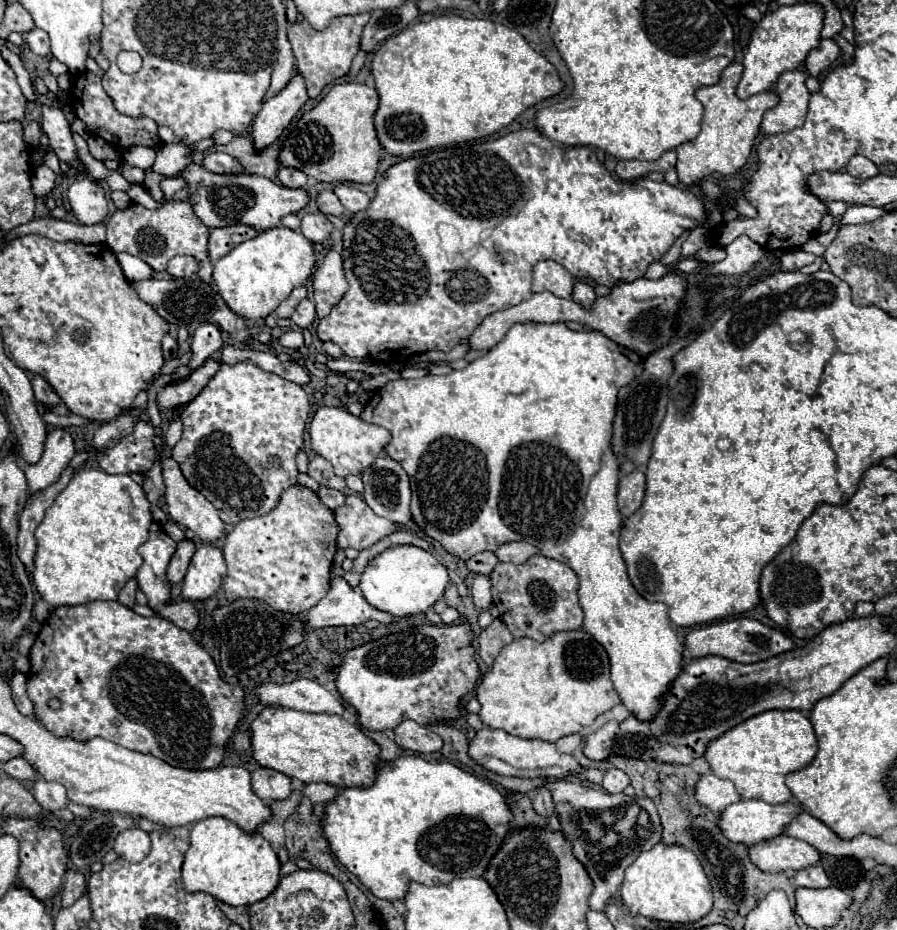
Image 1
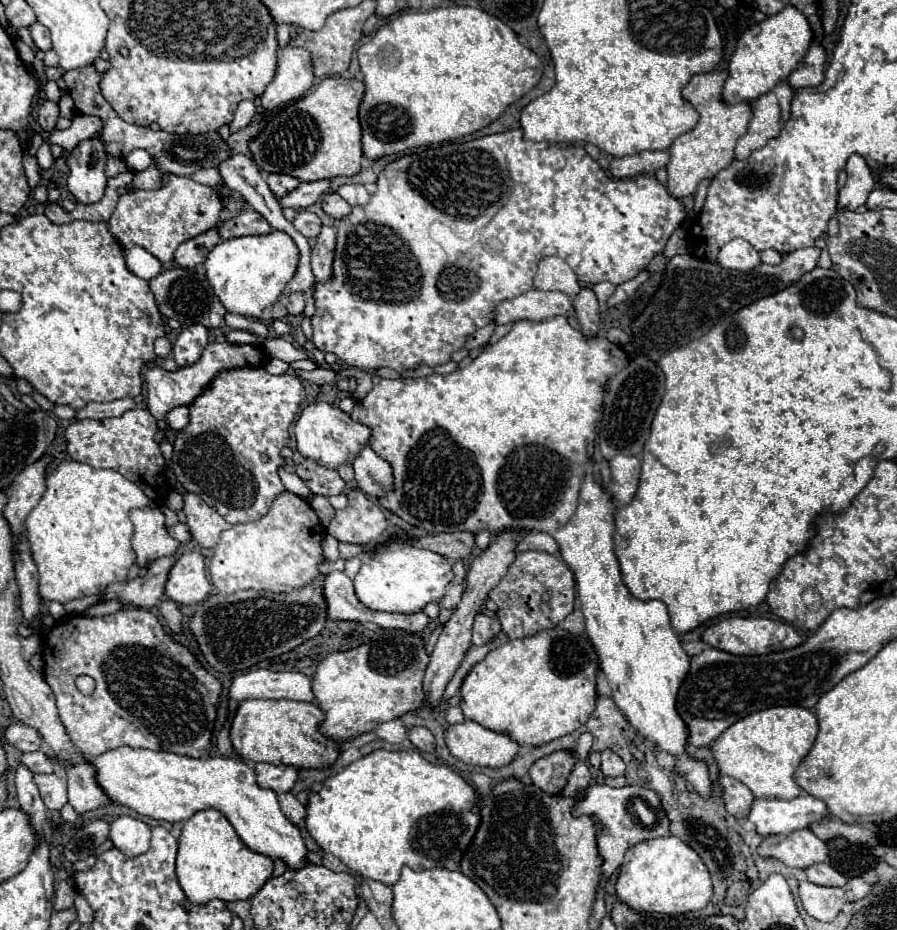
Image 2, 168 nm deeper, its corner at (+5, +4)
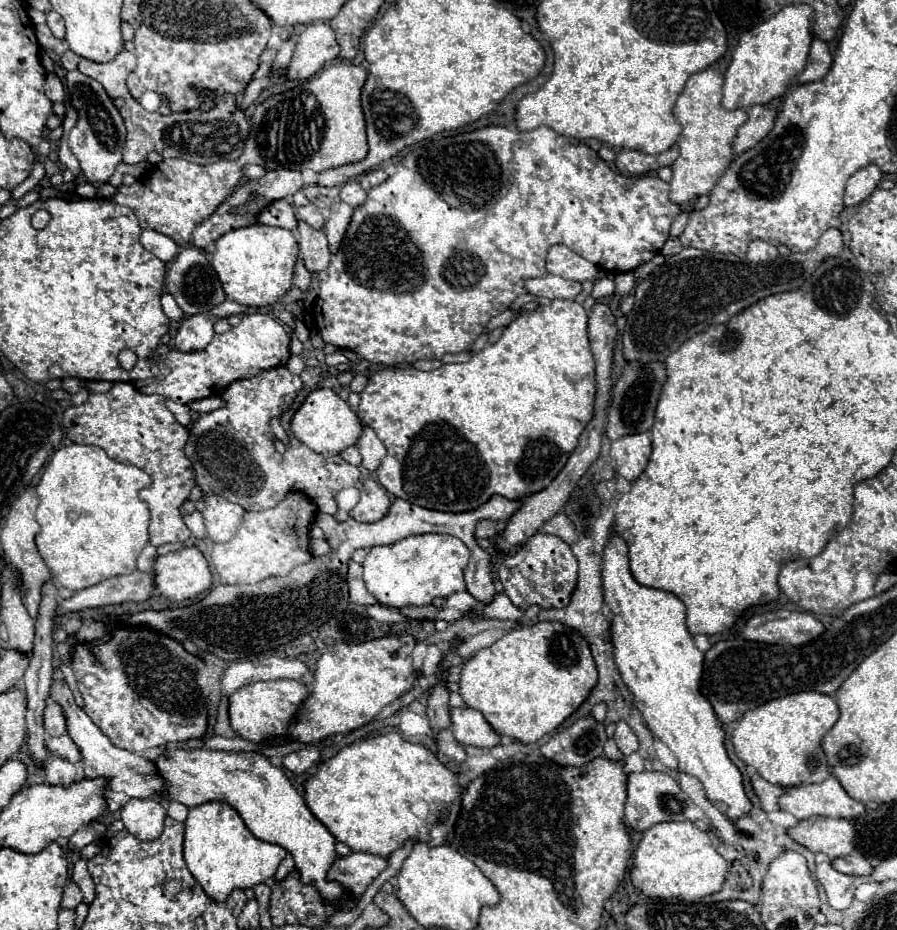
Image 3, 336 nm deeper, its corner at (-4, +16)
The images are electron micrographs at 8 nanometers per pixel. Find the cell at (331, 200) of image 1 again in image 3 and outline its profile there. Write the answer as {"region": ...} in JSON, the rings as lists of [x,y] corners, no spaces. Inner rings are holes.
{"region":[[[349,180],[341,186],[341,200],[351,204],[353,208],[361,206],[365,202],[365,198],[367,198],[367,192],[361,188],[361,184],[357,180]]]}

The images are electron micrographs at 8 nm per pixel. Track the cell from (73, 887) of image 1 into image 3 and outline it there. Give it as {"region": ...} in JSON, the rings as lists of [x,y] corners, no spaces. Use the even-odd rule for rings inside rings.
{"region":[[[67,882],[65,886],[65,892],[63,892],[63,902],[61,902],[61,908],[75,908],[79,902],[83,900],[83,894],[79,890],[79,886],[75,882]]]}

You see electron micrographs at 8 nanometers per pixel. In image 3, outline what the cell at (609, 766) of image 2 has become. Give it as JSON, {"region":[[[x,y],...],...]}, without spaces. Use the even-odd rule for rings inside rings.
{"region":[[[621,720],[621,722],[617,722],[617,730],[615,730],[615,742],[617,742],[617,746],[619,746],[619,750],[627,756],[627,754],[631,754],[631,752],[635,752],[637,748],[639,748],[639,742],[637,742],[637,736],[635,736],[635,732]]]}

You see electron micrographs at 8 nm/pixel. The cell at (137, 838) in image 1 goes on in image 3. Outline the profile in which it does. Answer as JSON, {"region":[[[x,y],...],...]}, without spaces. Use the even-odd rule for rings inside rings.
{"region":[[[131,798],[123,810],[121,810],[121,820],[125,828],[137,836],[139,840],[155,840],[163,832],[163,820],[165,820],[165,808],[159,800],[147,798]]]}

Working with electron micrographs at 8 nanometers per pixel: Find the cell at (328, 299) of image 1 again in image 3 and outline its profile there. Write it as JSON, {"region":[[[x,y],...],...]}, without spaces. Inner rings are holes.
{"region":[[[337,202],[331,206],[329,210],[329,218],[325,222],[325,234],[327,234],[327,240],[329,240],[329,248],[331,248],[331,254],[337,252],[343,236],[345,236],[345,230],[351,222],[351,216],[353,216],[353,208],[345,202]]]}

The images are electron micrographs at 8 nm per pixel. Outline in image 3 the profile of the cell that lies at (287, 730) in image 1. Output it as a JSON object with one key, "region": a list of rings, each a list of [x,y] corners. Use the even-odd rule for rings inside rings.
{"region":[[[269,680],[247,684],[229,696],[231,726],[241,738],[251,740],[255,744],[263,744],[273,736],[287,738],[287,728],[307,696],[309,688],[297,680]]]}

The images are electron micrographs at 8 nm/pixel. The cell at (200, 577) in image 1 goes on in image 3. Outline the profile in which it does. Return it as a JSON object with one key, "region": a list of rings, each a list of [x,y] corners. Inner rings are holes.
{"region":[[[181,548],[159,556],[153,568],[158,592],[177,602],[195,599],[211,588],[211,572],[205,556],[197,548]]]}

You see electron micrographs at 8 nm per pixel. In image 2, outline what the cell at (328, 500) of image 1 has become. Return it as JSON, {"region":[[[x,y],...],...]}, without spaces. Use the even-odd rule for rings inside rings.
{"region":[[[316,494],[316,496],[312,496],[310,506],[312,506],[312,508],[314,508],[314,512],[318,514],[320,522],[322,522],[324,526],[328,526],[328,522],[330,522],[330,520],[332,520],[332,516],[334,516],[334,508],[332,508],[330,500],[328,500],[326,496]]]}

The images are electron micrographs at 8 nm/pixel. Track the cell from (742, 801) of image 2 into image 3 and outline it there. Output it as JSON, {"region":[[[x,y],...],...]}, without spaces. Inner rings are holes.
{"region":[[[753,774],[751,776],[751,782],[753,782],[753,788],[757,792],[757,796],[761,798],[761,806],[765,812],[773,812],[773,810],[779,810],[779,798],[781,794],[785,792],[783,786],[775,786],[775,784],[769,784],[765,778],[761,778],[759,774]]]}

